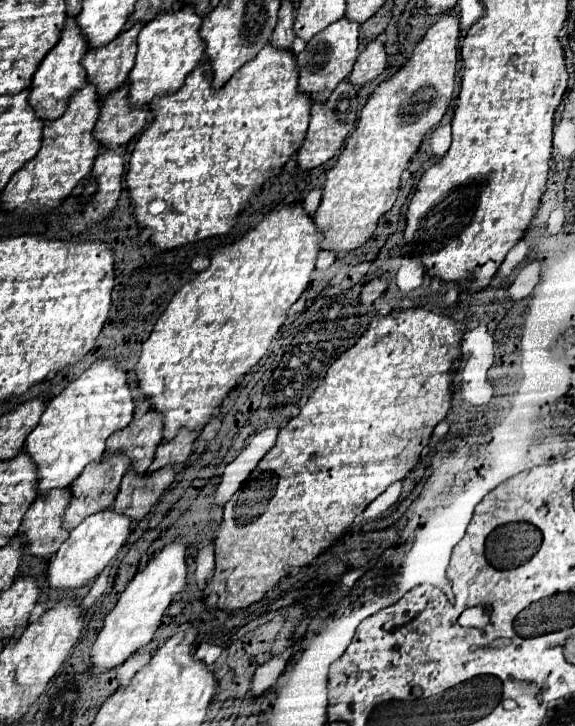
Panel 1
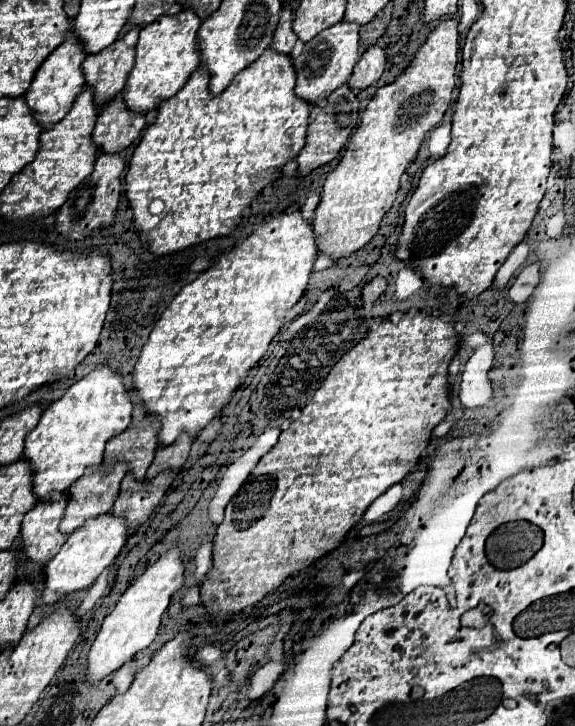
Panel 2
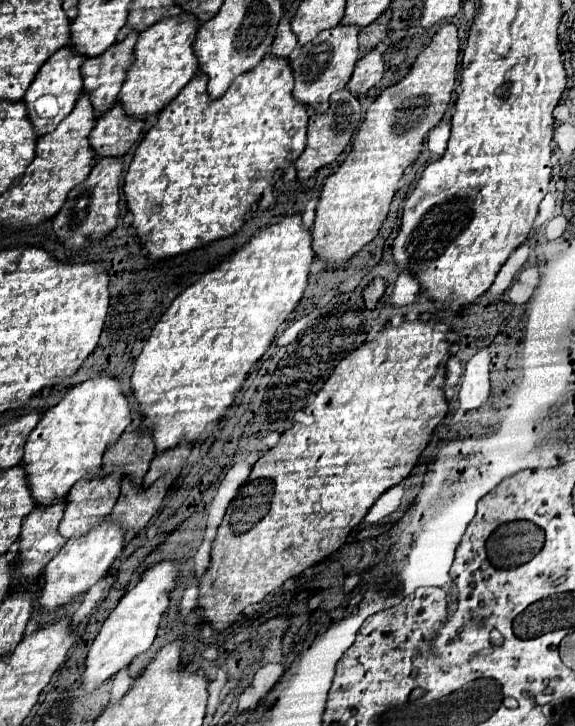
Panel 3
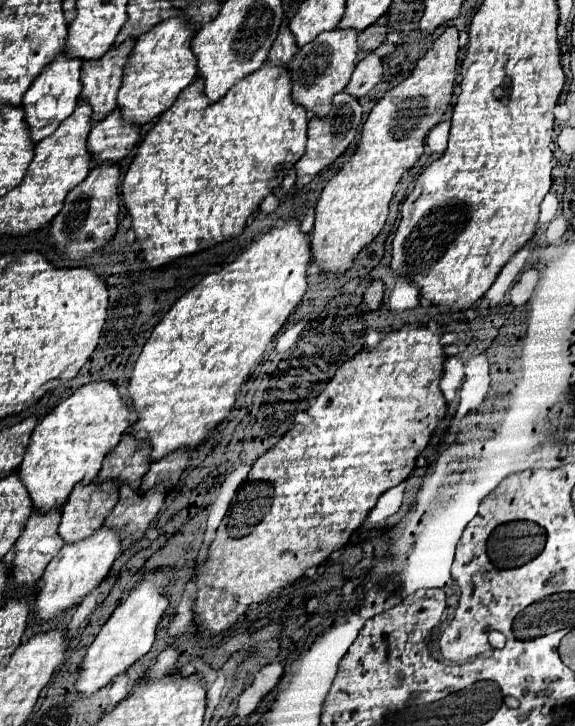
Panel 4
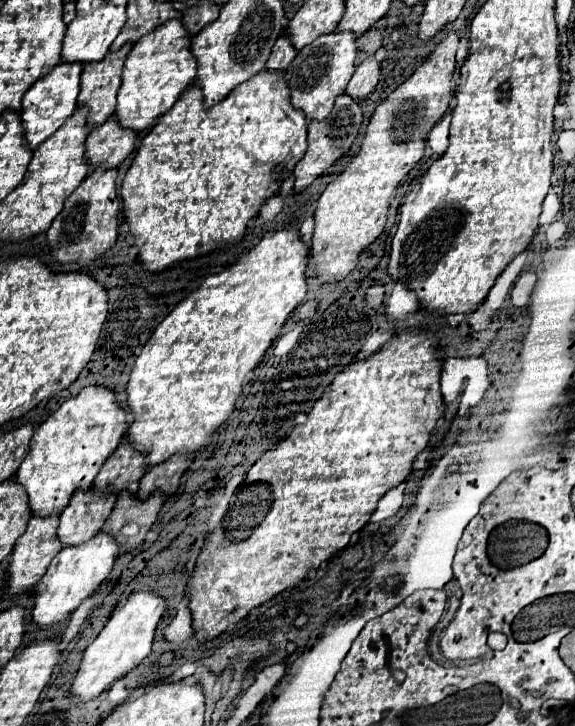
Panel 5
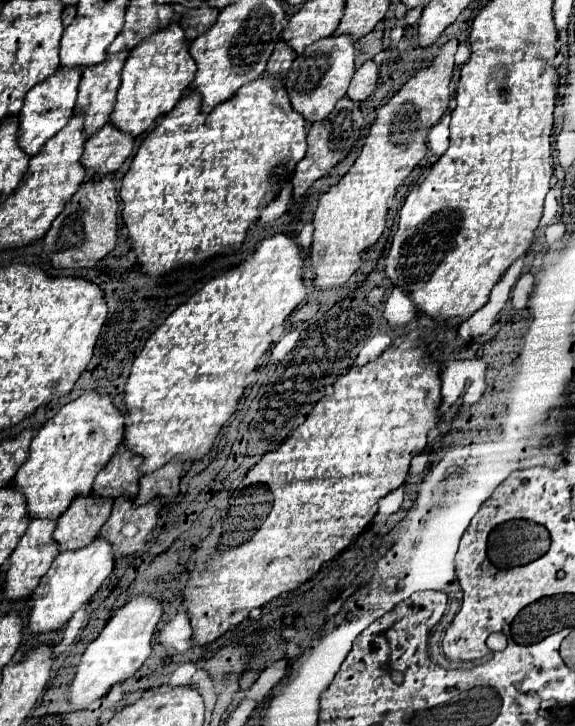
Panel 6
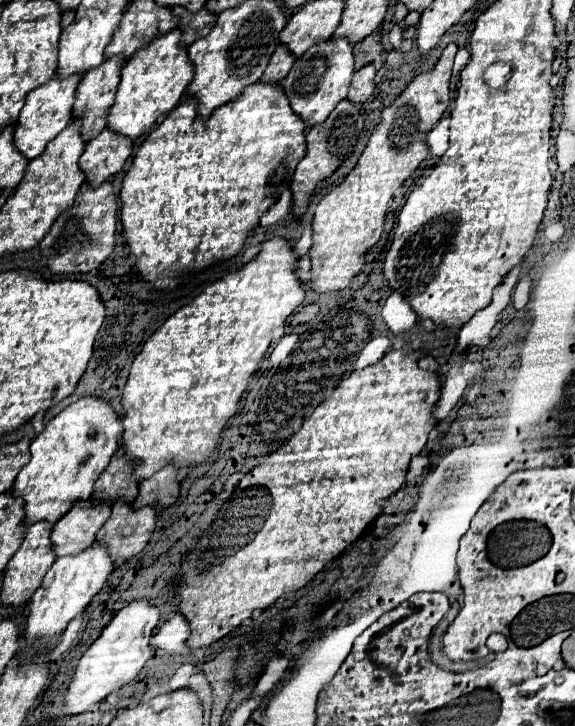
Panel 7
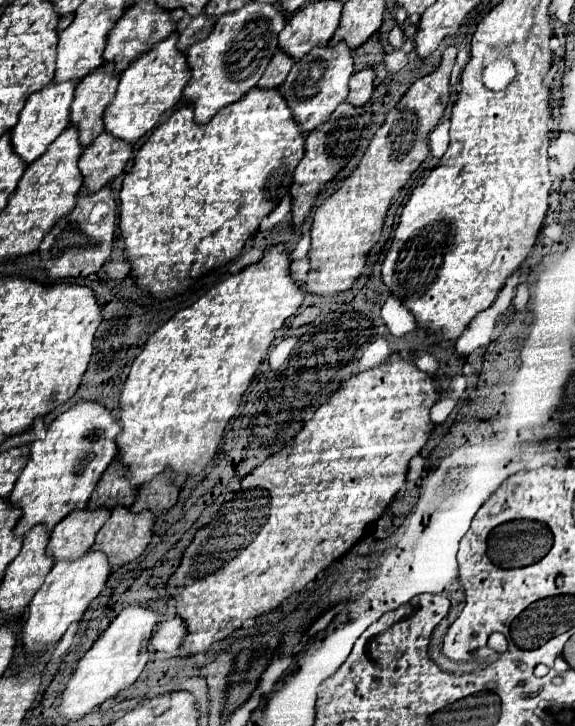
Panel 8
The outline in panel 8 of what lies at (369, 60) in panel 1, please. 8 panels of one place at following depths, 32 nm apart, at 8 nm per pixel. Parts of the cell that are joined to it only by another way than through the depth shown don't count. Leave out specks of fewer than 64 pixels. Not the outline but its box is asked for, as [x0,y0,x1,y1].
[346,68,374,106]

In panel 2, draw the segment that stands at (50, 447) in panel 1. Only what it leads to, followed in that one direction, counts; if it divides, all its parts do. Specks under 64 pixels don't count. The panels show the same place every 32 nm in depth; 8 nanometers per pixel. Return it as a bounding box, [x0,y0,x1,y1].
[24,364,132,500]

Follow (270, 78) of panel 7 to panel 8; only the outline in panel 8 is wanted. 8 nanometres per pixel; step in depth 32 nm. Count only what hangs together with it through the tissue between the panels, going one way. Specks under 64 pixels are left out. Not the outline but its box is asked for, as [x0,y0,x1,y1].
[258,50,294,88]

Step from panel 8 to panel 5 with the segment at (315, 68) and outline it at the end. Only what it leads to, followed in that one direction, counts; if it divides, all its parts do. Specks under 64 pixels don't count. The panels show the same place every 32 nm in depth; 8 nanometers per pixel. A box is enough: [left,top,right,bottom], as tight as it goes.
[286,32,356,120]

